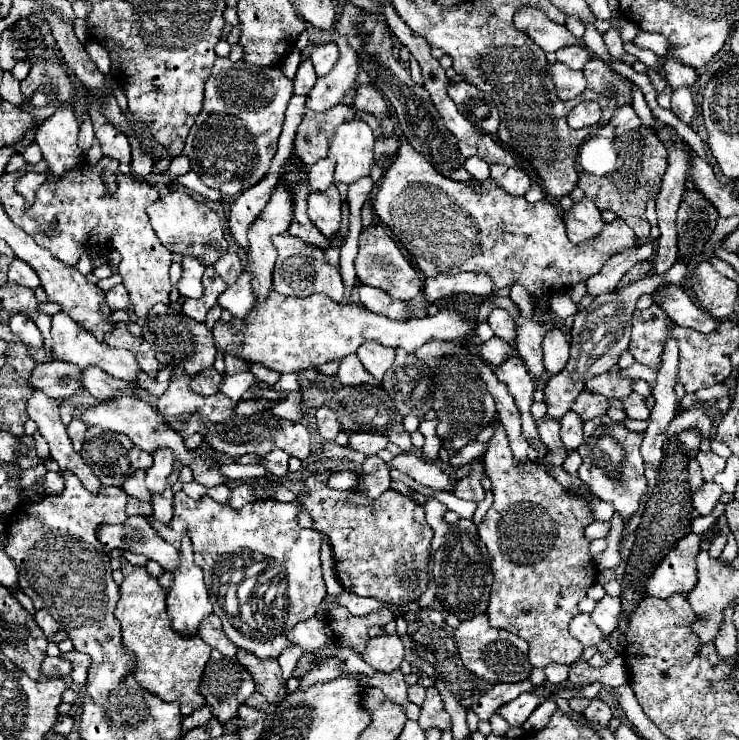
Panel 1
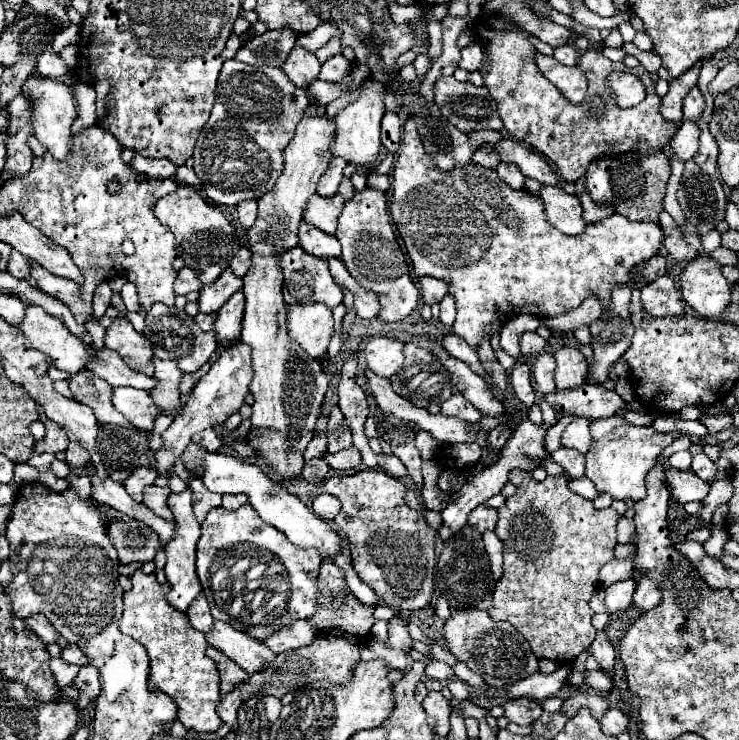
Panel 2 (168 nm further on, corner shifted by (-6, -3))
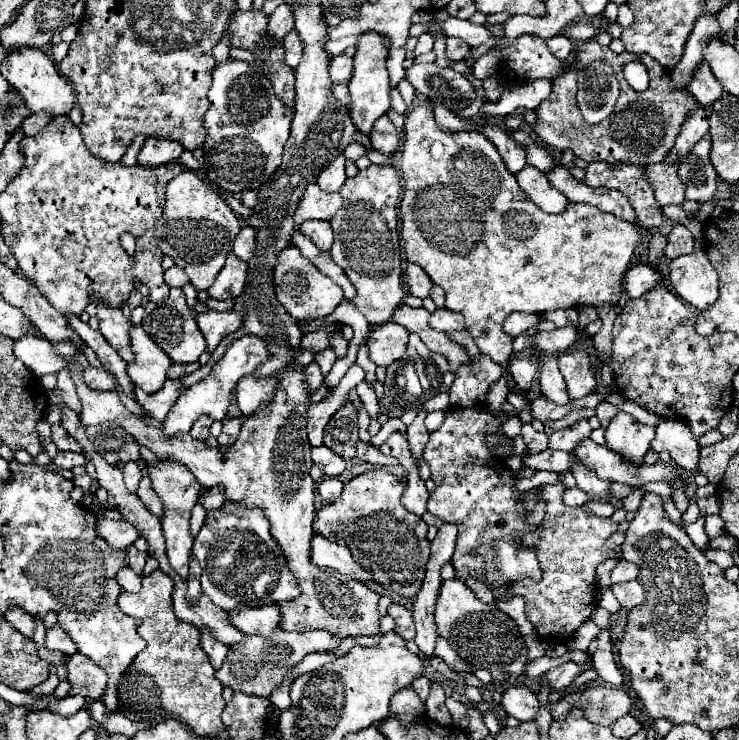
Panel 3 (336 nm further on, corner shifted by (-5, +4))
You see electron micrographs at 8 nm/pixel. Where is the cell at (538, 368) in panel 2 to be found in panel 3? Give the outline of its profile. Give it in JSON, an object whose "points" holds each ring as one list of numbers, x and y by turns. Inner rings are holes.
{"points":[[556,355,548,357,548,361,540,369,540,391,542,391,542,395,546,395,550,401,554,401,558,405,566,405,566,401,570,399,566,393,564,377,558,371]]}

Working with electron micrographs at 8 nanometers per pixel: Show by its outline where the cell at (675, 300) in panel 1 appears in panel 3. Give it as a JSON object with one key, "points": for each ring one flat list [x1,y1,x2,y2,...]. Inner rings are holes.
{"points":[[634,265,626,271,624,289,628,291,628,295,632,299,640,299,648,291,652,291,660,281,662,281,662,277,658,275,656,269,648,267,648,265]]}

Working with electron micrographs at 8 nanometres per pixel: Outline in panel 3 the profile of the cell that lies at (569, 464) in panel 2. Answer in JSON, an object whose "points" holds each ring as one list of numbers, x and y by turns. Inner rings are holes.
{"points":[[576,459,576,463,572,465,572,475,576,477,576,487,586,491,594,501,608,501,608,493,610,493,610,485,608,481,602,481,594,469,590,469,588,465,584,465,580,459]]}

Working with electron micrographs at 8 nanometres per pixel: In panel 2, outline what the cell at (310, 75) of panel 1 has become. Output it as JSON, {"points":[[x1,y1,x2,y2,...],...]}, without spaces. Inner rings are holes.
{"points":[[295,46,289,52,289,56,283,64,283,72,287,74,287,78,299,88,309,84,313,78,317,78,319,68,321,68,321,64,319,64,317,56,313,52,307,52,305,48,299,48,299,46]]}

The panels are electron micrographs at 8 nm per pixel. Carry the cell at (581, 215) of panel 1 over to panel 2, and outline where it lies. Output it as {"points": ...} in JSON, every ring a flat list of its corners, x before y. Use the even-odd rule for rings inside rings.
{"points":[[541,186,537,196,543,202,547,220,557,230,561,230,563,234,571,234,571,236,585,230,587,222,581,216,583,208,575,194,567,194,563,188,555,188,555,186]]}

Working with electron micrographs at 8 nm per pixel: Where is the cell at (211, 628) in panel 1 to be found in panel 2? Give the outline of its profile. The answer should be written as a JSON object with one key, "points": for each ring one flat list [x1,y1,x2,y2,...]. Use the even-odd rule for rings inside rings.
{"points":[[199,594,195,598,193,608,187,610,187,616,189,616,189,622,201,632,207,632,207,628,211,628,211,624,213,624,213,616,209,612,209,604,207,604,207,598,203,594]]}

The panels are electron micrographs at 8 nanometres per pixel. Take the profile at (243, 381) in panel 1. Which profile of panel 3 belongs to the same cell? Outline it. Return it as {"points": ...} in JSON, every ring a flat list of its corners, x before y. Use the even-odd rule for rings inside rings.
{"points":[[244,335,236,341,232,341,224,355,214,363,214,367,210,369,208,377,204,377,202,381,186,387,182,391,182,395,178,397,178,401,174,403,174,407,170,409,166,421,162,423,162,433,164,437,174,437,176,433,188,433,190,427,194,425,194,421,200,417,200,415,208,415,212,419,218,419,222,421,228,413,228,407,230,407,230,401,232,401,232,391,236,387,236,383,244,377,244,375,250,375,254,371,254,365,260,365,262,361,266,361,266,345,262,345,262,341,258,341,258,337,250,337,250,335]]}

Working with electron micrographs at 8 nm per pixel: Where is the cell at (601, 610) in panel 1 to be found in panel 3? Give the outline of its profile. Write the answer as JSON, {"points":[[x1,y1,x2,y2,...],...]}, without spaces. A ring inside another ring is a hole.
{"points":[[620,561,614,569,612,569,612,583,626,583,626,581,632,581,632,579,638,579,638,567,634,563,628,563,628,561]]}

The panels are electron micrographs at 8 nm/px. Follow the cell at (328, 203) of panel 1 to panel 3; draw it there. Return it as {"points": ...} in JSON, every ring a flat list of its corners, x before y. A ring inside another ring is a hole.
{"points":[[312,183,306,187,306,193,302,195,294,221,296,221,296,225,300,225,302,221,308,221,308,219,330,221,340,207,342,207,340,193,324,193,316,183]]}

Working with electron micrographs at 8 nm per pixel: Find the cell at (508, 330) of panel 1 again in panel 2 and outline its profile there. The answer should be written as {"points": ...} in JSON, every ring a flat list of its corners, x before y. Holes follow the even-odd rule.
{"points":[[525,332,521,336,521,354,523,356,537,356,537,352,543,352,547,348,547,340,541,338,537,332]]}

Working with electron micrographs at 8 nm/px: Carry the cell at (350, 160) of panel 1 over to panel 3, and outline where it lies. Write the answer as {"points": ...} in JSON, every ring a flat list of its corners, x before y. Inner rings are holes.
{"points":[[366,33,360,43,356,45,356,55,354,55,354,73,350,79,350,103,348,103,348,113,360,133,370,137,372,125,378,117,382,117,390,109,390,79,386,71,386,59,388,59,388,47,382,45,382,39,378,33]]}

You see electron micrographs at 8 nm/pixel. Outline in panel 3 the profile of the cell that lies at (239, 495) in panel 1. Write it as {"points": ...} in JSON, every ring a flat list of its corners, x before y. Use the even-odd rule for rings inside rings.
{"points":[[218,485,218,487,212,487,212,489,208,491,208,495,204,497,204,503,202,503,202,505,206,505,206,509,208,509,208,511,212,511,212,509,222,507,224,503,226,503,224,487,222,487,222,485]]}

